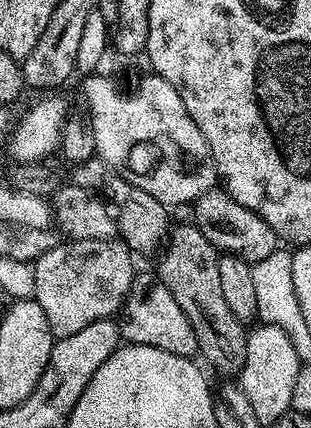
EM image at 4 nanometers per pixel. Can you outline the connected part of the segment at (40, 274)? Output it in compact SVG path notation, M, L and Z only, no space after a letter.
M119 238L115 239L77 239L69 242L69 247L57 245L45 255L35 260L34 296L36 303L42 305L42 313L46 313L46 321L50 325L56 339L70 337L70 333L78 333L78 329L86 329L99 319L113 318L123 308L124 298L132 288L134 270L132 271L133 252Z

